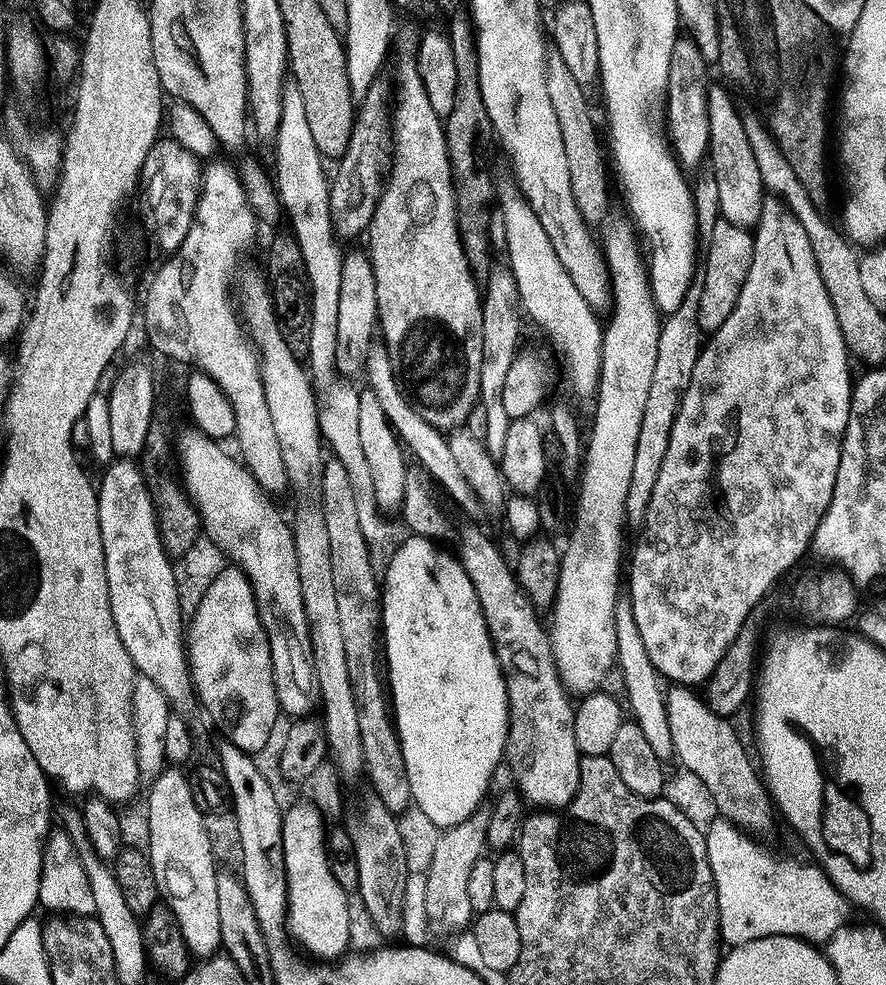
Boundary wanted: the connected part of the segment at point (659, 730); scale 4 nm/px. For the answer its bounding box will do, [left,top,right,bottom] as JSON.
[615,594,673,762]

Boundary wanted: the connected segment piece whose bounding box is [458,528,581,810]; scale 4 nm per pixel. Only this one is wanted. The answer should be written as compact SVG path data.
M464 528L460 532L460 565L466 570L480 603L480 612L488 627L492 649L504 676L508 695L508 737L504 743L506 764L512 767L515 787L529 805L537 804L540 810L563 810L567 808L580 781L581 752L574 740L575 707L570 702L570 693L560 681L556 663L552 657L552 641L549 633L536 621L537 609L533 608L527 596L520 589L511 563L504 561L495 544L480 528Z

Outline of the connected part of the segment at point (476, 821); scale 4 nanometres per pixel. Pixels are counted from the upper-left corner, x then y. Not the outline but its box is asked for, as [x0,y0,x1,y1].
[425,806,489,934]

